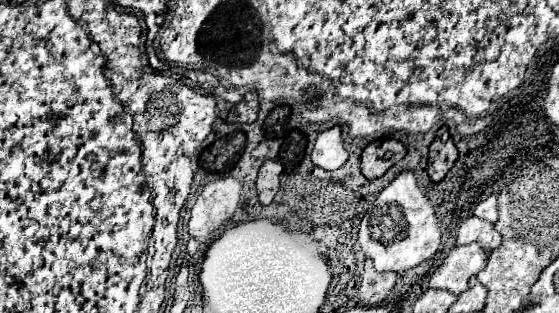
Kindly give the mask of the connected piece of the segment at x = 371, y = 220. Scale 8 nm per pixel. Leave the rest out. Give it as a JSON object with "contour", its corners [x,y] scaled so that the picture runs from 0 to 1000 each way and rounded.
{"contour":[[[735,543],[717,550],[692,601],[682,607],[678,633],[671,633],[671,652],[653,684],[642,728],[642,780],[678,869],[717,875],[778,818],[789,780],[785,703],[778,696],[775,652],[750,601],[746,562]]]}

